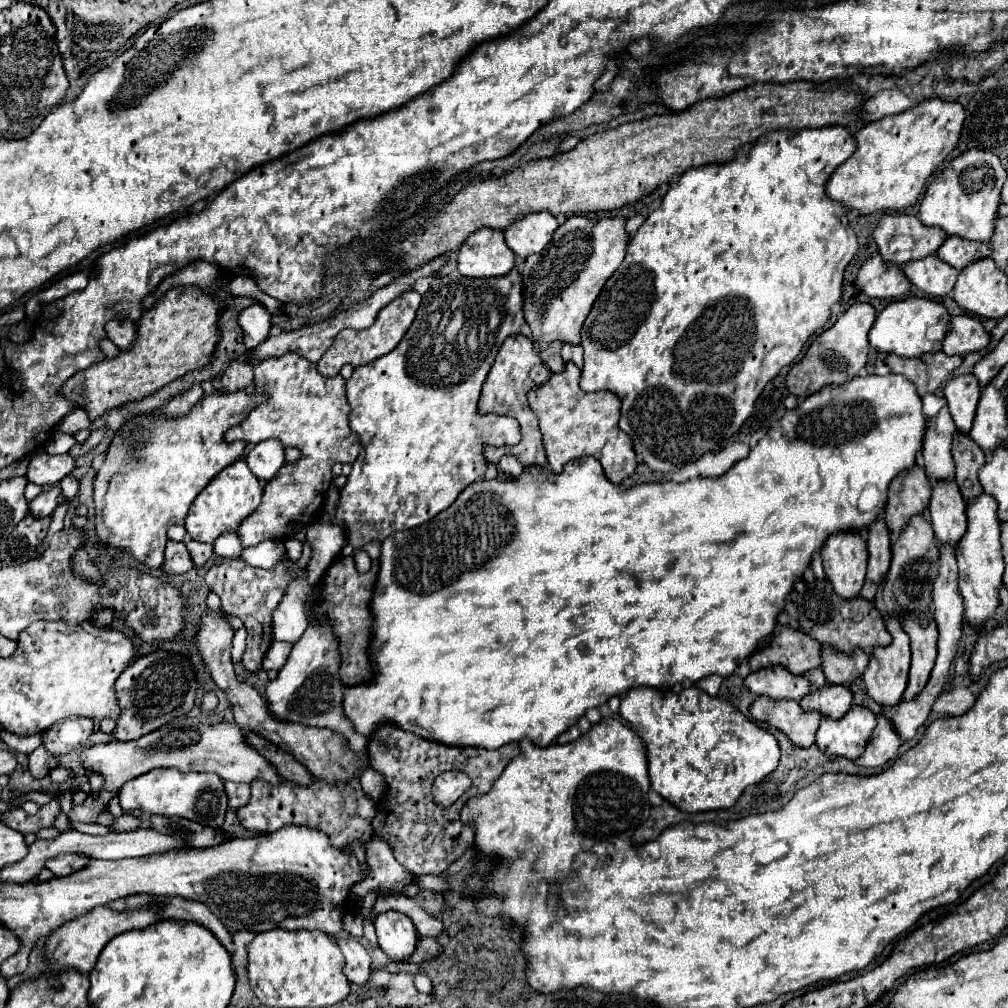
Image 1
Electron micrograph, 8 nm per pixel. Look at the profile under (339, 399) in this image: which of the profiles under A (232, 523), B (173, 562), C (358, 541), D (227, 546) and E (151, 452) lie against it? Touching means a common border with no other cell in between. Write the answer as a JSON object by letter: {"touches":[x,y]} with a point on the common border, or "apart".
{"A":{"touches":[255,508]},"B":"apart","C":{"touches":[349,424]},"D":{"touches":[239,539]},"E":{"touches":[243,419]}}

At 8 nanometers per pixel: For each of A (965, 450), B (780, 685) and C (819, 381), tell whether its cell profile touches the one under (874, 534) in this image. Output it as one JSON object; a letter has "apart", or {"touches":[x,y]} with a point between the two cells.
{"A":"apart","B":"apart","C":"apart"}

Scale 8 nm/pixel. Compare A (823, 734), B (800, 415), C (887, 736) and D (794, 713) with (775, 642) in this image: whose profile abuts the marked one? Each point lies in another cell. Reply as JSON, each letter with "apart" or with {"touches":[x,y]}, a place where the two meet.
{"A":"apart","B":{"touches":[764,641]},"C":"apart","D":"apart"}

